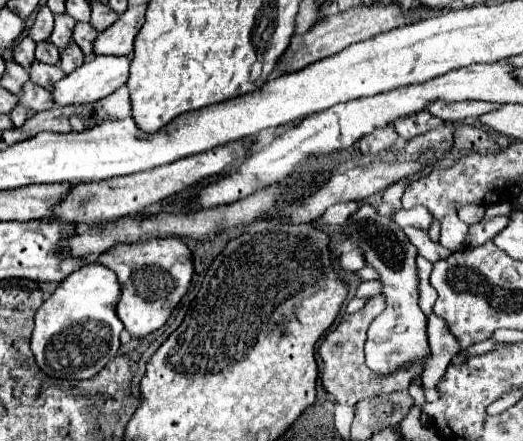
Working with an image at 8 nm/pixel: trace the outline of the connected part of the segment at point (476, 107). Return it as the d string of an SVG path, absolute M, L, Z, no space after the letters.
M438 100L428 106L428 112L442 120L476 120L482 114L488 114L498 108L500 108L500 104L494 104L494 102L476 102L476 100L440 102Z

